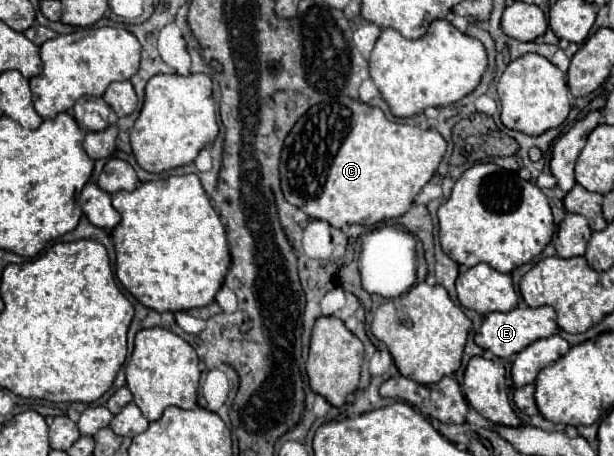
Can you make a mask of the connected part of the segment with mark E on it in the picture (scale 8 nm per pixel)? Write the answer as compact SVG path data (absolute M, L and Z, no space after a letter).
M517 307L509 313L489 313L481 325L481 329L475 335L475 343L491 353L495 353L501 359L509 359L523 351L527 345L531 345L537 339L549 337L557 333L557 323L555 323L555 311L553 307Z

